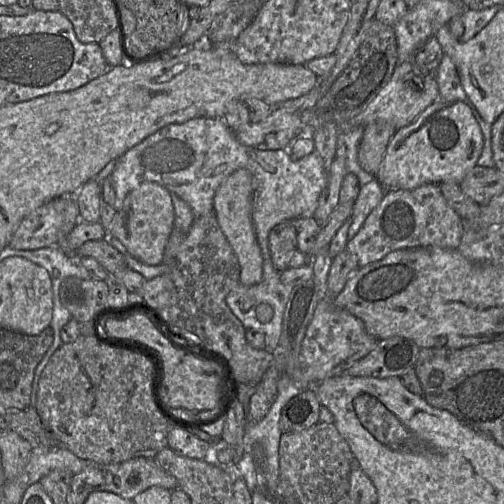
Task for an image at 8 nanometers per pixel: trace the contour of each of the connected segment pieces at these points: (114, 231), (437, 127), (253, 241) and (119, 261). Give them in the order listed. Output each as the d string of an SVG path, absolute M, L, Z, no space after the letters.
M145 181L128 193L121 208L116 210L106 234L118 238L137 260L157 265L163 260L173 224L174 207L170 191L156 182Z
M438 98L416 120L397 130L380 165L377 181L386 192L414 190L425 184L460 184L477 165L484 137L470 108L461 101Z
M238 169L222 181L214 196L214 212L218 224L232 247L239 266L240 283L258 284L263 277L263 258L252 222L253 179L246 169Z
M105 238L89 240L76 250L79 257L96 259L108 272L109 276L127 268L125 257Z

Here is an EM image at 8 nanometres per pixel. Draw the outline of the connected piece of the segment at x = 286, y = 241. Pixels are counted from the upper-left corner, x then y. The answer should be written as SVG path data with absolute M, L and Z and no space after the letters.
M292 220L275 226L269 233L269 250L274 267L282 272L297 250L297 230Z

